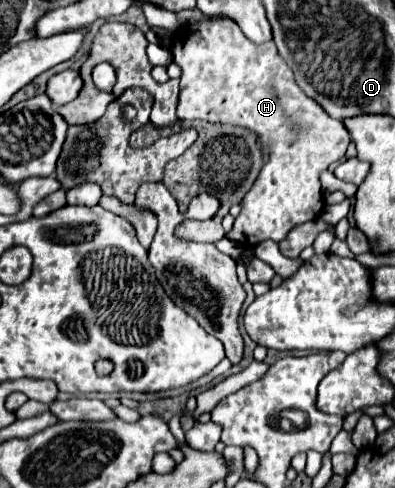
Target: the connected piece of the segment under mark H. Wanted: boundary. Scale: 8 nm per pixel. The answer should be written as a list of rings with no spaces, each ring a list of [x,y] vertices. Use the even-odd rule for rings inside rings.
[[[228,19],[182,25],[174,35],[182,35],[172,41],[172,57],[182,67],[178,119],[204,119],[210,123],[248,127],[258,133],[264,145],[264,167],[258,179],[254,181],[252,189],[244,197],[242,211],[236,217],[232,229],[226,233],[226,239],[242,247],[254,247],[264,239],[280,243],[292,227],[312,221],[322,213],[324,203],[318,175],[320,171],[328,169],[330,163],[344,157],[346,147],[350,143],[350,135],[344,123],[328,117],[328,113],[316,101],[300,93],[300,87],[294,83],[292,71],[288,69],[288,65],[284,65],[284,59],[278,55],[274,41],[260,45],[252,43],[238,29],[238,25]]]

